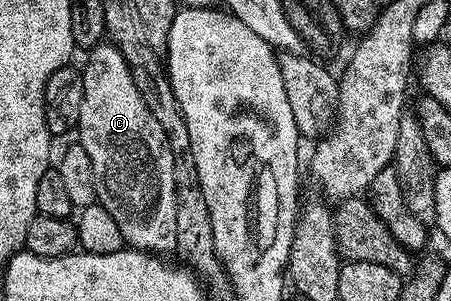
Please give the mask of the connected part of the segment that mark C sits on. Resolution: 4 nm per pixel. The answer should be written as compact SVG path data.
M103 41L89 48L87 55L86 67L81 68L84 105L80 105L76 139L92 161L94 194L120 225L123 244L151 253L158 251L165 243L173 244L178 234L168 137L144 105L122 50L113 42Z

